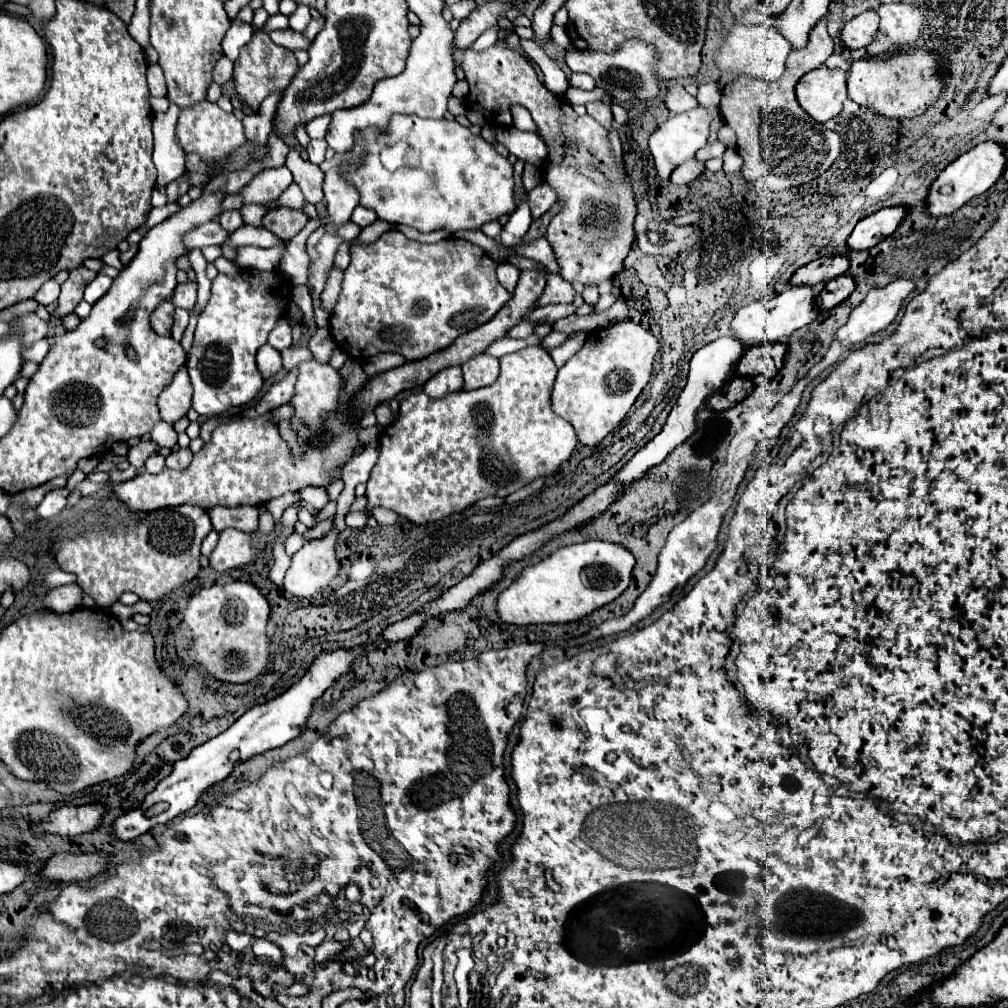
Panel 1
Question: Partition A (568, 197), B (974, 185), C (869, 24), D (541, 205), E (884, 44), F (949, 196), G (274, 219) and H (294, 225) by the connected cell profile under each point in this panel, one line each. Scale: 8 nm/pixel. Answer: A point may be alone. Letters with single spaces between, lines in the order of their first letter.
A
B F
C
D
E
G H

